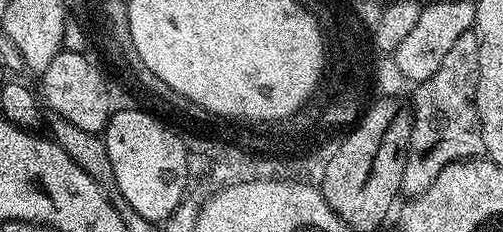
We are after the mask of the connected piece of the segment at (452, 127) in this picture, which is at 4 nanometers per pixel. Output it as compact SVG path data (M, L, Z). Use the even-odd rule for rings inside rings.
M476 30L463 33L455 45L451 45L447 57L439 69L427 81L416 84L417 91L411 98L413 109L413 132L409 138L409 160L403 173L401 195L422 195L447 165L460 163L463 159L476 159L484 152L485 142L477 112L475 93L479 81L479 37Z

